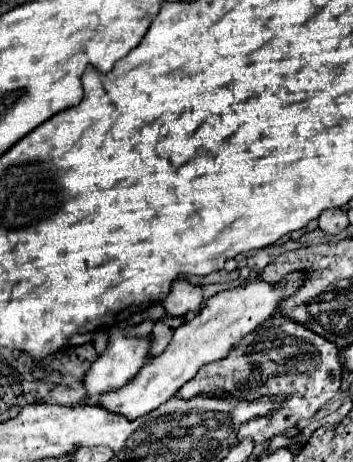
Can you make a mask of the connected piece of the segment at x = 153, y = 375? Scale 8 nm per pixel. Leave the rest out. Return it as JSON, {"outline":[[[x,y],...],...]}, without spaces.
{"outline":[[[289,275],[289,283],[285,283],[285,287],[273,287],[271,283],[261,283],[261,279],[255,279],[249,285],[217,293],[205,303],[205,307],[193,319],[185,321],[173,333],[173,339],[167,345],[167,349],[161,355],[151,357],[125,387],[117,391],[107,391],[91,403],[117,415],[123,415],[129,421],[147,415],[149,411],[157,409],[167,399],[171,399],[177,393],[177,389],[189,379],[193,379],[203,365],[225,359],[233,343],[237,343],[237,339],[243,339],[243,335],[251,333],[257,325],[265,323],[265,319],[275,315],[277,303],[297,287],[301,287],[301,275]]]}

